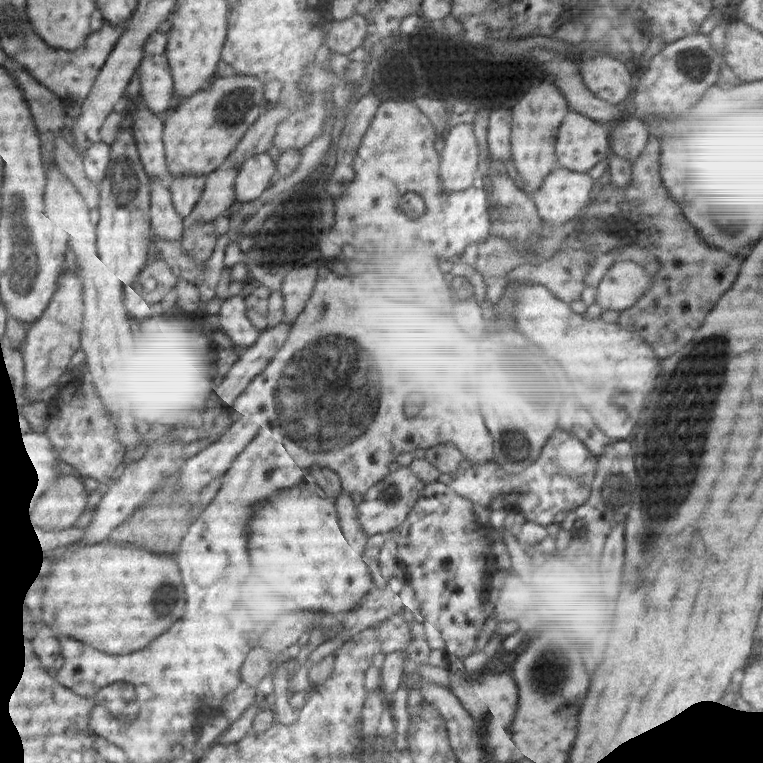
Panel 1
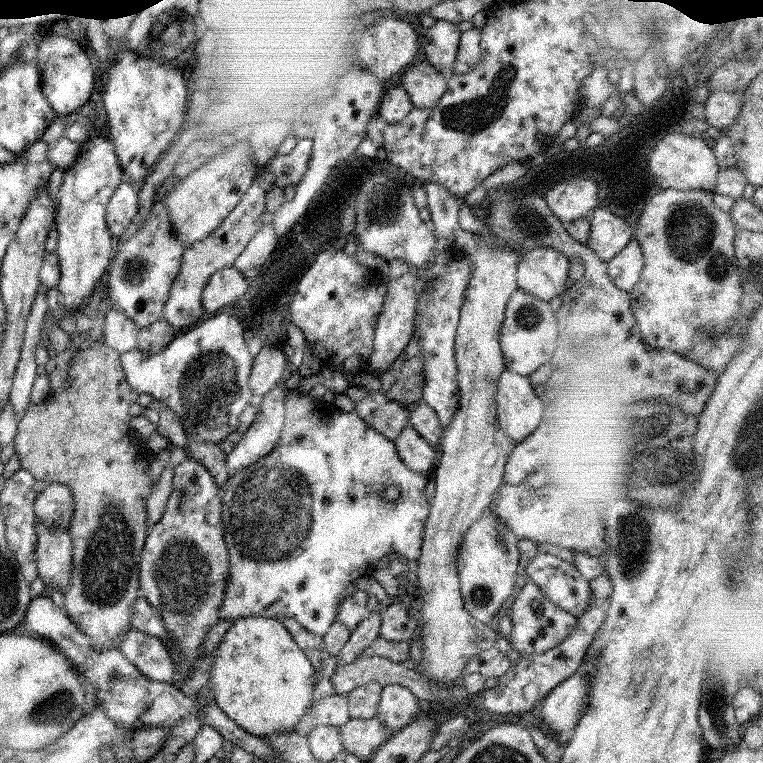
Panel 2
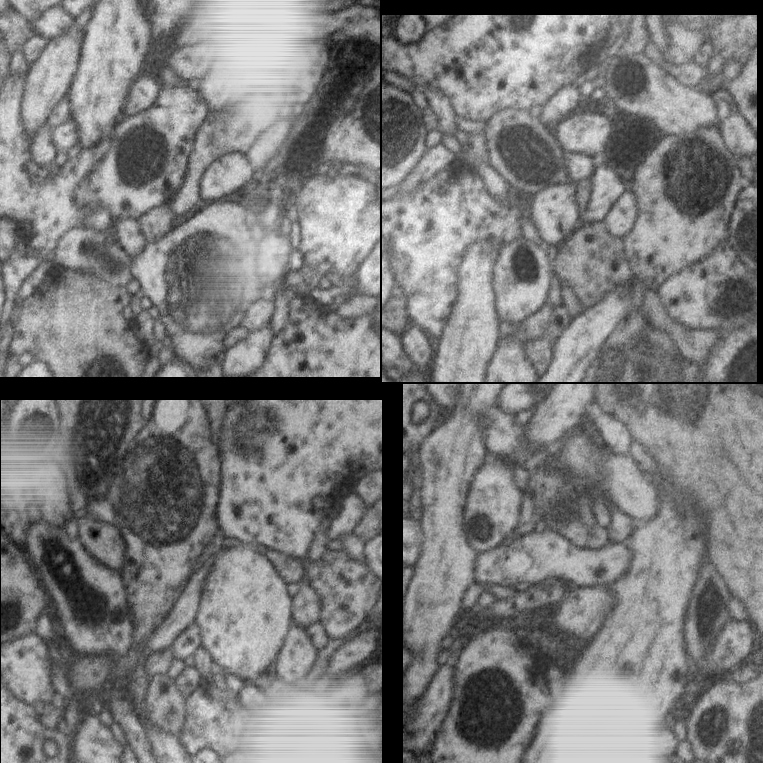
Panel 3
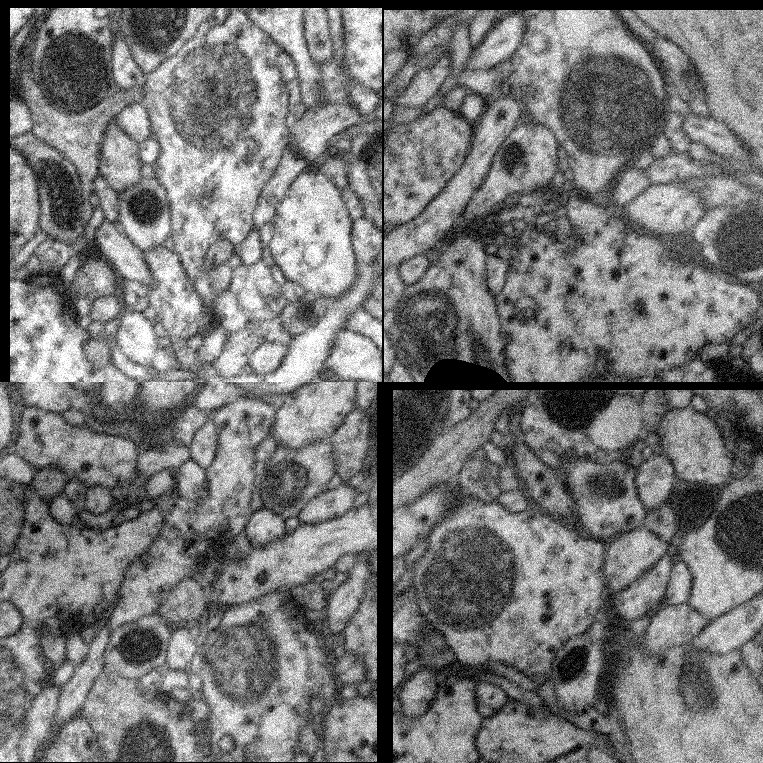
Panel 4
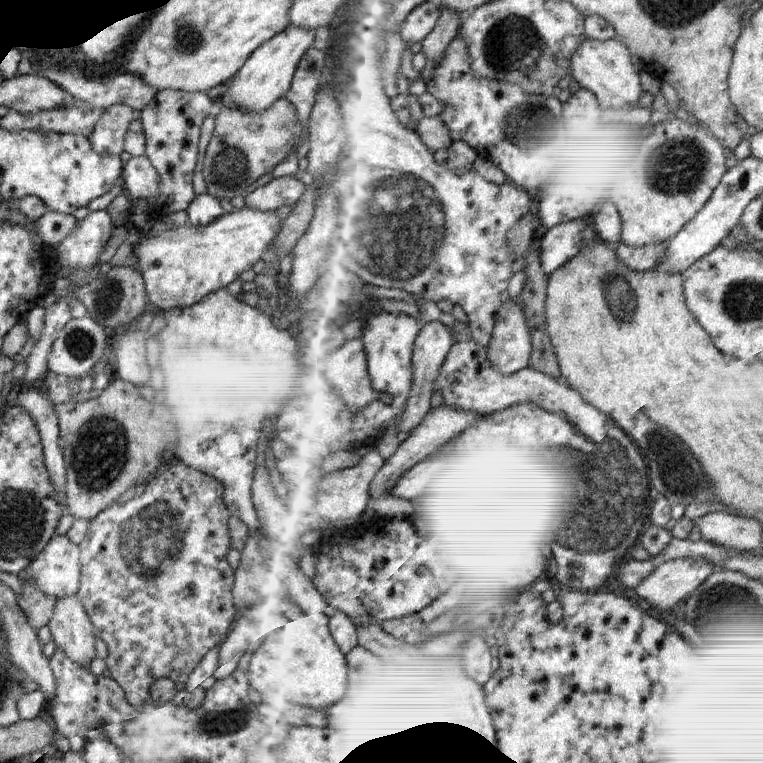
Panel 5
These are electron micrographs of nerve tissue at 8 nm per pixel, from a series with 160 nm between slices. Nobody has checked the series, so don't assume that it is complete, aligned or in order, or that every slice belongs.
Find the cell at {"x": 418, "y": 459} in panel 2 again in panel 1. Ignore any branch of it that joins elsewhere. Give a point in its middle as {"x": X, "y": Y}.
{"x": 397, "y": 156}

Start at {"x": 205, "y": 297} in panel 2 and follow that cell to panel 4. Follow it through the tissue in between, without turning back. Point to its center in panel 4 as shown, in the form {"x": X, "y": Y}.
{"x": 264, "y": 527}

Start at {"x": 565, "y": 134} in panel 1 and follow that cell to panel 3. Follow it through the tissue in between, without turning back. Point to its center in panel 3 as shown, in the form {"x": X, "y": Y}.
{"x": 554, "y": 213}

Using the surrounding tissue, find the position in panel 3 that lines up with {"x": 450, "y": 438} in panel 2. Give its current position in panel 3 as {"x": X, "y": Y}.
{"x": 442, "y": 368}

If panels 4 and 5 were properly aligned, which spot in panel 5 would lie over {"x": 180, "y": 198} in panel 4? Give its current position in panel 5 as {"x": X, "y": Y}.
{"x": 132, "y": 642}

